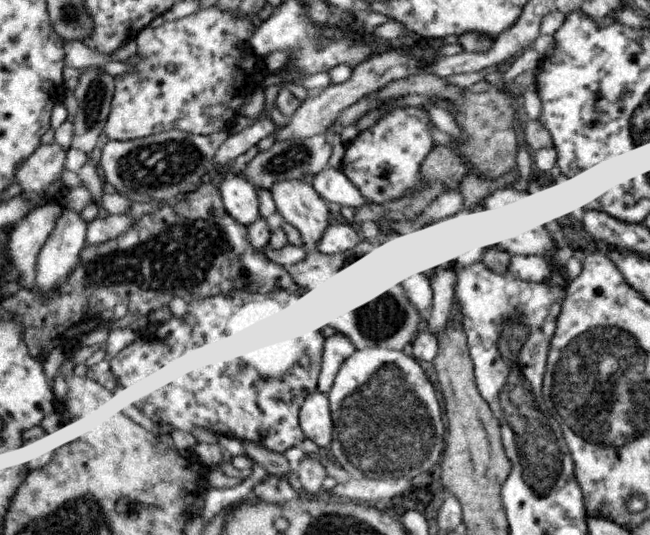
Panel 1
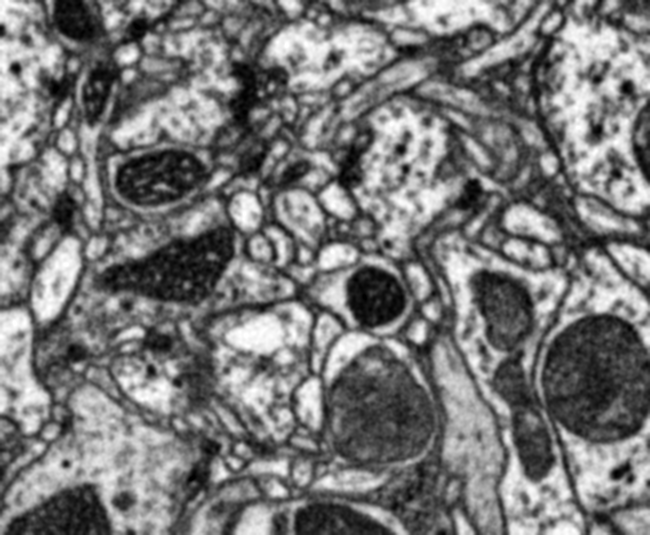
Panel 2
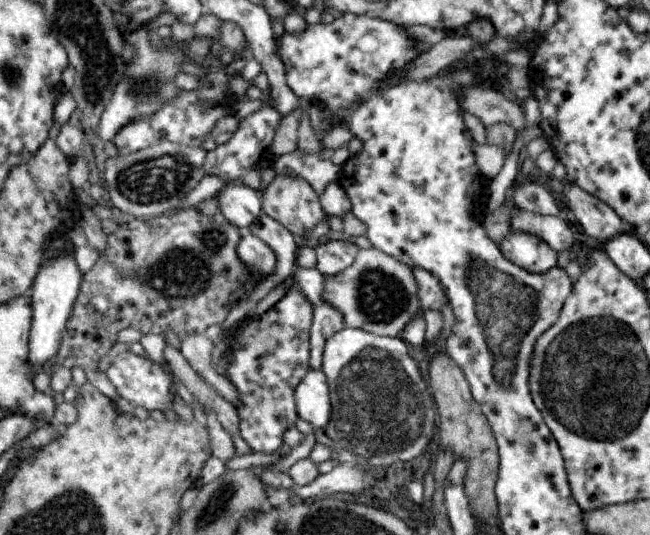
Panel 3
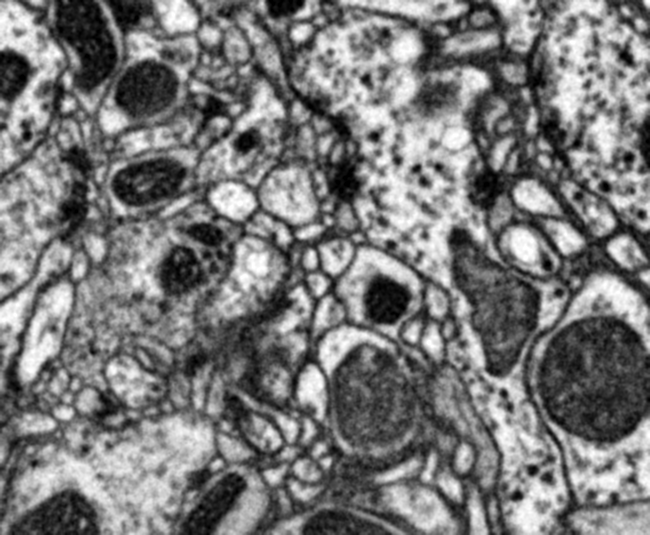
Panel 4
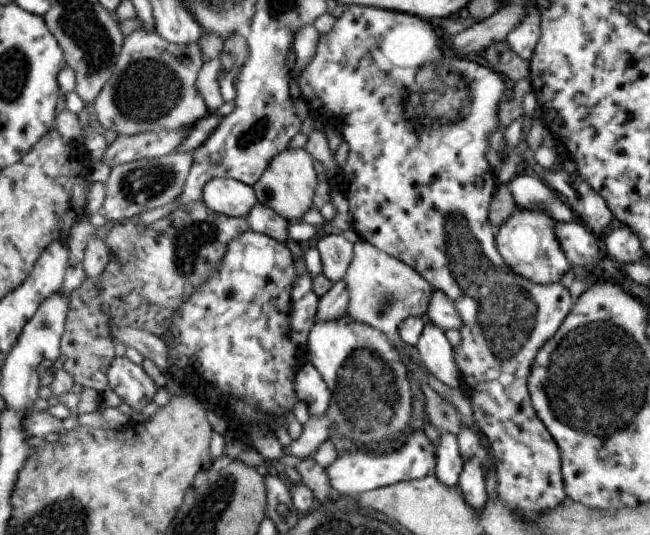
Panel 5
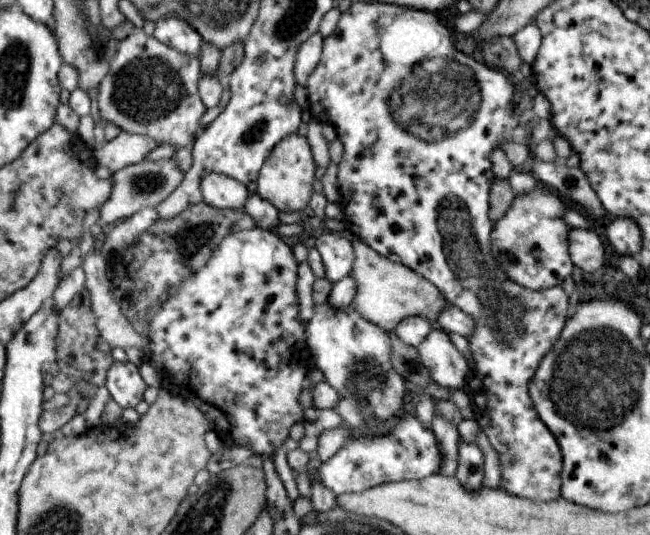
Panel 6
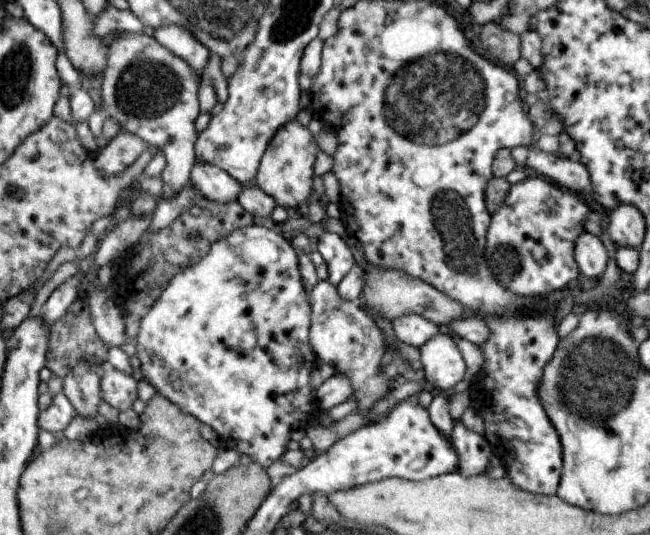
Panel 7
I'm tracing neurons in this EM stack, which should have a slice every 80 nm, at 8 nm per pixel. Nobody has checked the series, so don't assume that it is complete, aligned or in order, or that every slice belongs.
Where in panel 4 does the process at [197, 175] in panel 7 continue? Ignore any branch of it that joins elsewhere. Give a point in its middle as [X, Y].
[234, 201]

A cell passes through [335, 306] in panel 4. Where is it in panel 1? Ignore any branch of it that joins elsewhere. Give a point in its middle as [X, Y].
[337, 349]

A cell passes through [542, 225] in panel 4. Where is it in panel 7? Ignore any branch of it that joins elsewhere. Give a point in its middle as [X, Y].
[591, 256]

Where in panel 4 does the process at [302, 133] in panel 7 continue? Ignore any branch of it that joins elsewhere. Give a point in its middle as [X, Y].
[287, 194]

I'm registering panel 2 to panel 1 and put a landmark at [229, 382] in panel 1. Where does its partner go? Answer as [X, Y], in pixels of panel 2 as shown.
[225, 373]

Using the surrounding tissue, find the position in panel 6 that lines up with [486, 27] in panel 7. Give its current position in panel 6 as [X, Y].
[486, 27]

